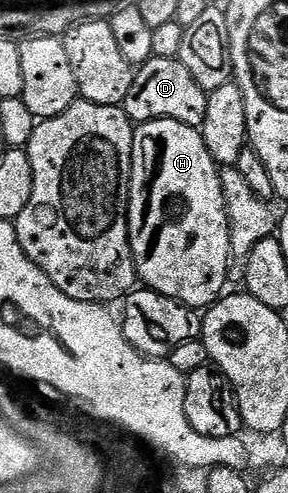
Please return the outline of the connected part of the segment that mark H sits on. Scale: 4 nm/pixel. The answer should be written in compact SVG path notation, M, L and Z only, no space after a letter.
M158 118L152 122L145 122L134 127L135 145L141 151L147 153L151 163L144 168L143 174L136 173L131 184L131 200L127 207L127 238L131 241L131 251L135 261L135 272L138 281L148 290L155 290L161 296L172 298L182 304L190 306L192 310L199 312L204 308L214 306L224 293L223 285L227 282L227 265L232 265L231 257L231 229L227 223L227 209L225 208L225 196L221 192L221 180L219 179L220 167L209 156L209 148L205 148L205 140L202 133L196 127L186 126L177 120Z

